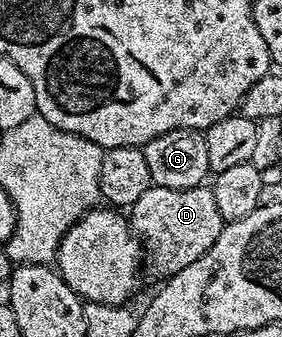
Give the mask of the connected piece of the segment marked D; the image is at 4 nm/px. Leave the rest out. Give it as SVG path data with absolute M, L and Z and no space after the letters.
M152 185L137 197L135 204L129 208L129 222L136 236L141 237L141 247L145 252L146 262L162 277L170 277L185 269L185 265L193 265L211 248L213 241L223 232L225 220L217 210L217 201L213 201L210 186L200 185L189 189L165 189Z

